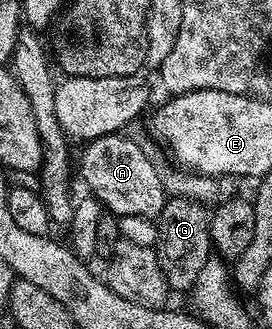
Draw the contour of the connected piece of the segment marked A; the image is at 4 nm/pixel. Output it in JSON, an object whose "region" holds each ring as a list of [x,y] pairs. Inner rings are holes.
{"region":[[[120,132],[94,138],[82,147],[83,159],[78,159],[77,170],[87,182],[95,182],[93,197],[116,216],[145,216],[158,219],[169,201],[165,178],[159,175],[151,158],[126,133]]]}

